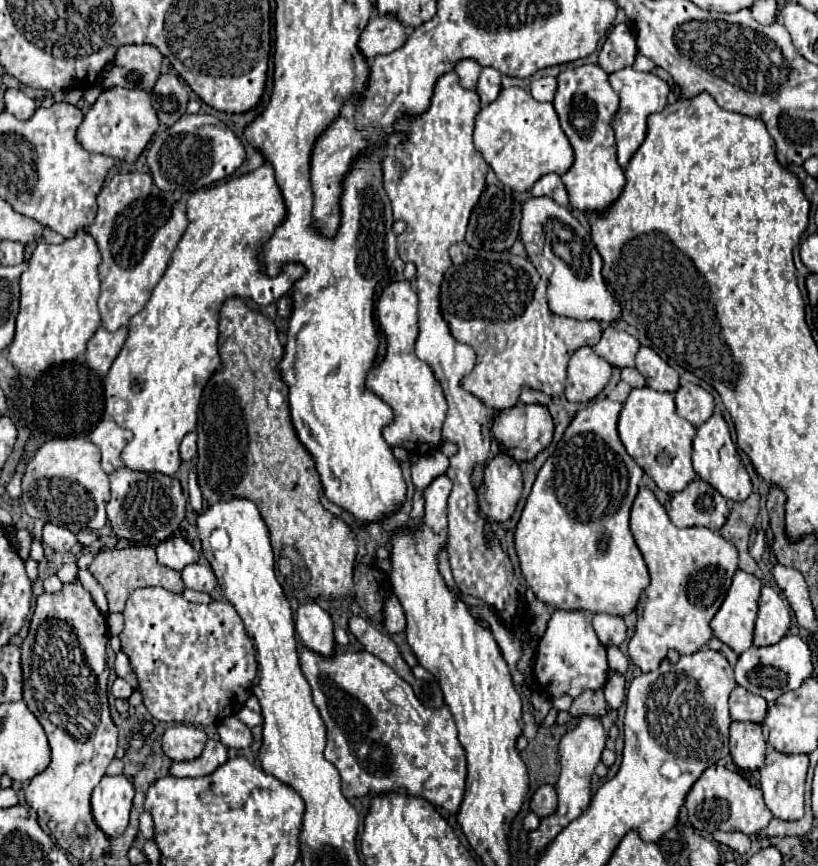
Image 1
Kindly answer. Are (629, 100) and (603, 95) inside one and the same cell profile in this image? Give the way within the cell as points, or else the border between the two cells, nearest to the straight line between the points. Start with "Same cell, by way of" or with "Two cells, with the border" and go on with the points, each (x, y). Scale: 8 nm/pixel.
Two cells, with the border (609, 74), (610, 85), (619, 97), (618, 111), (616, 111), (612, 119), (612, 129), (616, 138), (617, 160), (620, 167), (625, 170)

